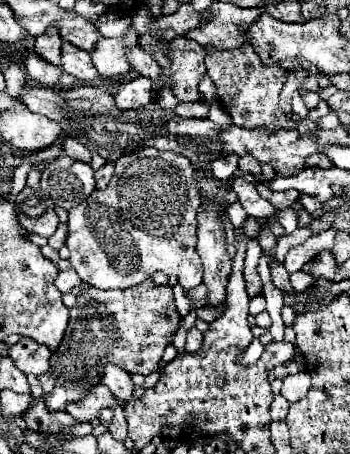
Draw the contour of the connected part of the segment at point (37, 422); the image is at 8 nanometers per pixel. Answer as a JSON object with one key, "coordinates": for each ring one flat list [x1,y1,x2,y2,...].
{"coordinates":[[41,398,33,410,23,414,23,420,33,432,71,432,73,436,87,436,93,430,89,422,77,422,67,412,49,412]]}

